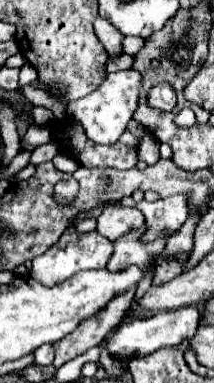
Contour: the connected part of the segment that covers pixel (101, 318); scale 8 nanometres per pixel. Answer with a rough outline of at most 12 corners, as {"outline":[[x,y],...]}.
{"outline":[[138,285],[54,343],[54,367],[86,353],[122,321]]}

